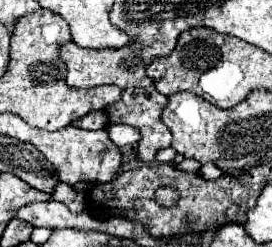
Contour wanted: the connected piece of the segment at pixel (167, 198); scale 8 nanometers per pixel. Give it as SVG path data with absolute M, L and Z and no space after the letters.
M159 187L159 189L155 191L155 201L157 201L159 205L163 205L163 207L175 205L177 199L179 199L179 193L177 193L177 189L173 189L173 187Z

